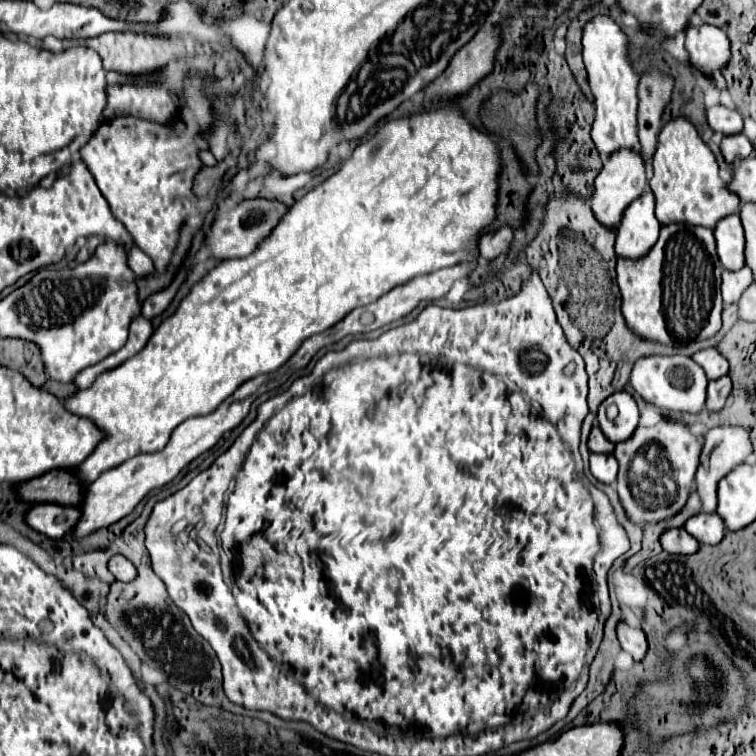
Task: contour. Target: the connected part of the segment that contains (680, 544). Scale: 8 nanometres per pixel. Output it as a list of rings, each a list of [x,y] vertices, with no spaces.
[[[682,527],[680,529],[666,529],[660,535],[660,543],[662,543],[664,551],[668,551],[668,553],[682,553],[682,555],[696,553],[698,547],[700,547],[700,543],[690,533],[686,533]]]

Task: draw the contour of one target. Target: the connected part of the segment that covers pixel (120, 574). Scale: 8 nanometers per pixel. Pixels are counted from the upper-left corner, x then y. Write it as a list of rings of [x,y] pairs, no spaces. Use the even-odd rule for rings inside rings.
[[[114,555],[108,561],[108,569],[118,581],[132,581],[136,577],[136,569],[134,569],[132,561],[128,561],[126,557],[120,557],[120,555]]]

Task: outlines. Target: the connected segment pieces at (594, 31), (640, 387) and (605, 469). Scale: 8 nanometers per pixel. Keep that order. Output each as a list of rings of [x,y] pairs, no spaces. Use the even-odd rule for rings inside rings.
[[[600,13],[592,17],[582,31],[582,57],[588,71],[590,89],[594,93],[596,103],[596,117],[592,127],[592,139],[596,143],[596,149],[600,151],[600,157],[606,159],[610,153],[614,153],[620,147],[638,147],[638,123],[636,123],[636,87],[638,87],[638,71],[634,69],[630,57],[628,57],[628,35],[618,27],[618,23],[606,15]],[[626,65],[626,69],[624,69]],[[624,105],[624,109],[622,109]]]
[[[648,355],[648,357],[640,357],[634,363],[630,383],[644,401],[656,407],[696,413],[704,407],[708,377],[704,369],[700,369],[700,365],[696,365],[686,355]]]
[[[590,453],[590,473],[600,481],[600,483],[614,483],[618,465],[614,455],[600,455],[600,453]]]

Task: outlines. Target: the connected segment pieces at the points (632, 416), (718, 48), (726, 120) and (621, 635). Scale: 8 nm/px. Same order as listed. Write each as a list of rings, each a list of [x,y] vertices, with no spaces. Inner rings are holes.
[[[620,391],[620,393],[614,393],[612,397],[608,397],[598,409],[598,423],[600,423],[602,433],[612,443],[620,443],[620,441],[626,441],[628,437],[632,437],[632,433],[638,425],[638,407],[636,407],[636,401],[632,399],[632,395],[626,391]],[[610,403],[616,403],[620,409],[620,413],[614,421],[606,419],[606,407]]]
[[[692,23],[686,29],[686,51],[690,53],[690,63],[698,71],[714,75],[726,67],[730,59],[730,41],[726,33],[714,25],[694,27]]]
[[[712,105],[706,115],[712,131],[720,131],[724,135],[734,135],[742,131],[742,117],[736,109],[728,109],[724,105]]]
[[[620,619],[616,633],[618,633],[618,641],[620,641],[622,649],[626,653],[630,653],[634,657],[634,661],[640,661],[646,653],[646,647],[648,647],[644,631],[640,627],[632,627],[624,619]]]

